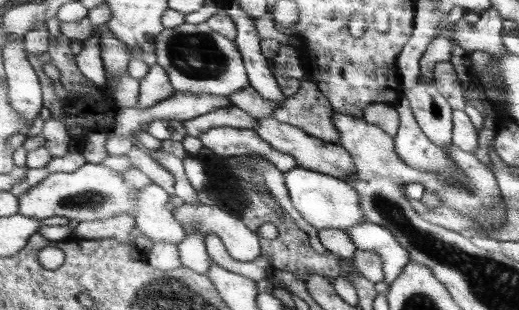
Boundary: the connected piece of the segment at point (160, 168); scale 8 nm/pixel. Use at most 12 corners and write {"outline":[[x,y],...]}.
{"outline":[[142,147],[124,154],[168,197],[174,193],[175,177]]}

